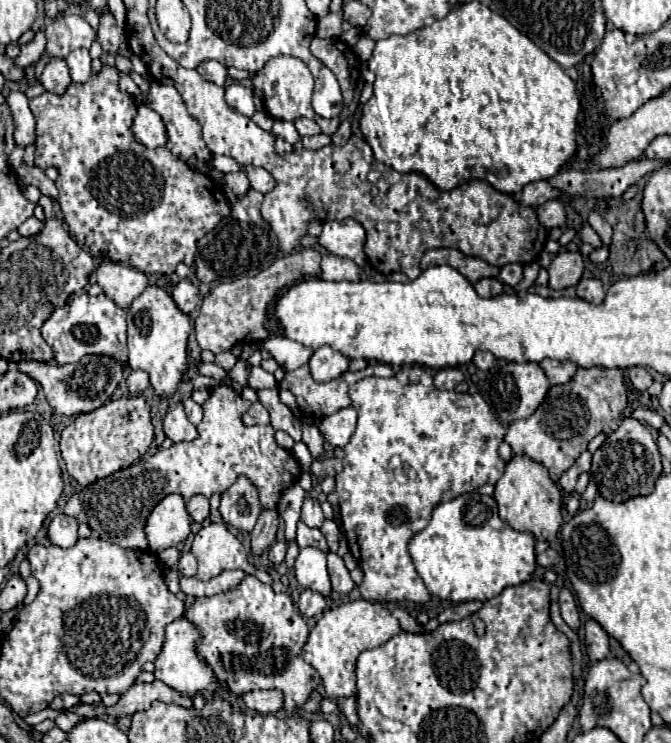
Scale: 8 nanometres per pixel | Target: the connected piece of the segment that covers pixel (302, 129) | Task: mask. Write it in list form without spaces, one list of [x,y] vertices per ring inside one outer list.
[[[298,118],[298,120],[294,120],[294,124],[296,124],[296,130],[300,136],[314,136],[320,132],[320,126],[308,118]]]

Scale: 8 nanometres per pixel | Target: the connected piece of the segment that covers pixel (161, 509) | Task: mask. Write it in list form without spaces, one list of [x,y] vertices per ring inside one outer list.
[[[180,494],[166,496],[148,516],[146,536],[150,550],[160,554],[162,550],[186,540],[192,532],[192,518],[186,510],[186,500]]]

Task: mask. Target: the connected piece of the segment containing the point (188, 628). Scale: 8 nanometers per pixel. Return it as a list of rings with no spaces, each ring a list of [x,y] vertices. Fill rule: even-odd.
[[[180,618],[180,620],[168,624],[164,648],[162,648],[160,656],[154,662],[154,666],[156,666],[154,676],[156,676],[156,680],[162,680],[170,688],[176,688],[178,692],[182,692],[186,696],[194,696],[198,692],[206,694],[208,690],[214,692],[214,684],[216,684],[216,678],[212,676],[208,666],[196,656],[196,650],[194,650],[196,640],[198,640],[198,632],[186,618]]]

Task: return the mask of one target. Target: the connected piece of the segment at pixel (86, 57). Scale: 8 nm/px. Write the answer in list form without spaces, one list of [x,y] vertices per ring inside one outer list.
[[[76,48],[66,56],[66,64],[70,68],[70,76],[72,82],[84,82],[88,80],[88,76],[92,74],[92,66],[90,66],[90,54],[86,48]]]

